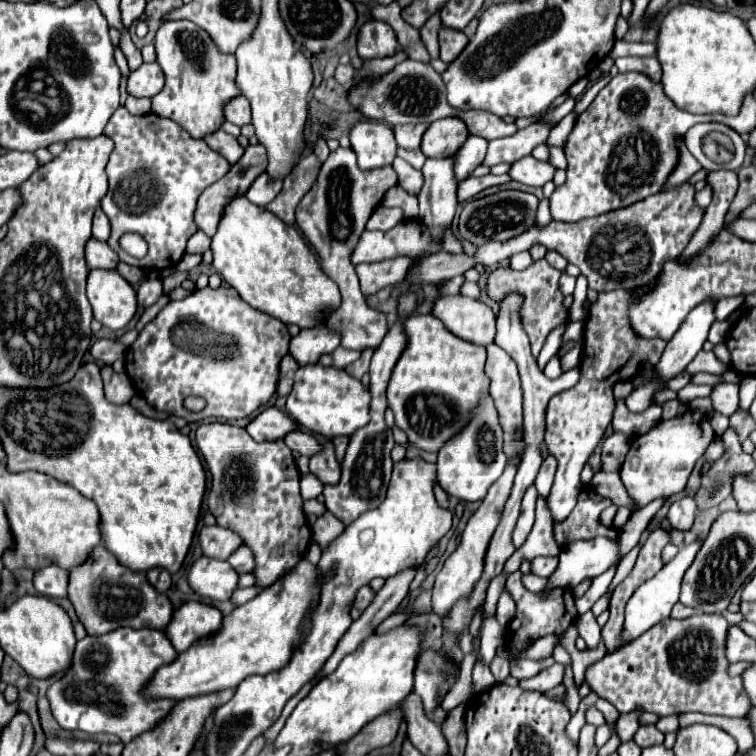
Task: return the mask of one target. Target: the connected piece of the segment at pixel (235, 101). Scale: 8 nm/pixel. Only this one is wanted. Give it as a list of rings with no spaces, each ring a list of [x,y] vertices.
[[[236,96],[224,104],[224,116],[228,122],[244,126],[250,122],[250,102],[244,96]]]

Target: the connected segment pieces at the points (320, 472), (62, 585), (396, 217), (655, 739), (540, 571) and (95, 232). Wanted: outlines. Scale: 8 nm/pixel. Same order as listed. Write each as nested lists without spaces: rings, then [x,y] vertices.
[[[330,442],[322,444],[322,450],[310,458],[310,472],[316,474],[324,484],[340,480],[340,464]]]
[[[48,566],[34,574],[34,588],[46,598],[68,598],[68,572],[58,566]]]
[[[382,206],[382,208],[378,208],[374,214],[372,214],[372,218],[368,220],[368,224],[366,224],[366,230],[390,230],[396,222],[400,222],[404,218],[404,212],[402,212],[402,208],[386,208],[386,206]]]
[[[644,724],[638,728],[638,732],[634,734],[634,742],[640,748],[652,746],[652,744],[662,744],[664,742],[664,734],[654,726],[654,724]]]
[[[546,556],[546,558],[534,558],[532,560],[532,574],[538,576],[550,576],[558,566],[558,556]]]
[[[98,208],[94,212],[94,222],[92,222],[92,236],[98,240],[106,240],[110,234],[110,222],[108,216],[102,212],[102,208]]]

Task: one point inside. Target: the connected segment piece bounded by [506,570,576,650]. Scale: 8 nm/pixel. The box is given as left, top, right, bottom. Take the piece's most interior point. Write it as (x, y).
(537, 613)

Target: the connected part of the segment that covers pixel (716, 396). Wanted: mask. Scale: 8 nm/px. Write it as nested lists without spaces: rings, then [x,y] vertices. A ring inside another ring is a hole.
[[[720,382],[712,388],[710,394],[712,408],[724,416],[730,416],[734,410],[738,410],[738,384]]]

